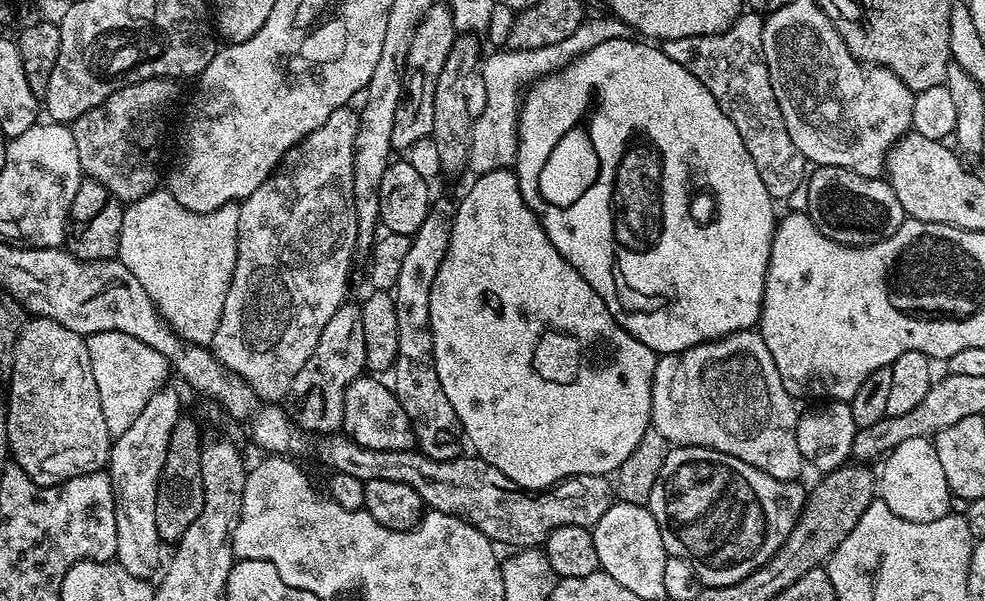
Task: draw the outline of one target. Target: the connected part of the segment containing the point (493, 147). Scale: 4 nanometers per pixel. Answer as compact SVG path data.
M615 18L603 19L585 19L582 26L578 26L578 30L574 30L574 34L570 34L570 38L566 38L566 42L554 42L554 46L542 46L536 50L526 50L518 48L515 50L507 50L508 52L492 52L488 57L483 57L482 63L479 65L478 73L484 79L484 109L475 113L472 122L472 133L470 134L470 146L468 147L468 168L473 173L493 172L499 168L511 169L516 162L516 123L520 120L520 105L522 103L522 93L525 91L529 82L541 80L543 76L550 75L551 72L558 72L564 68L571 60L575 60L582 53L590 51L595 44L601 44L607 40L614 38L629 39L630 29L628 25L623 24Z

